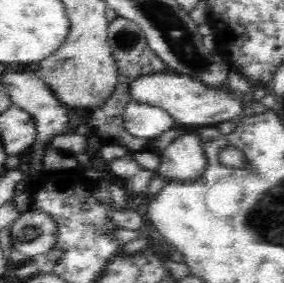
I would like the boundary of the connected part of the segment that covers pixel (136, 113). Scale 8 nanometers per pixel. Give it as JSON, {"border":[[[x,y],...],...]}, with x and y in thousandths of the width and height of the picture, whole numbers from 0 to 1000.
{"border":[[[461,357],[433,403],[437,452],[472,484],[553,488],[620,449],[620,424],[560,375]]]}

